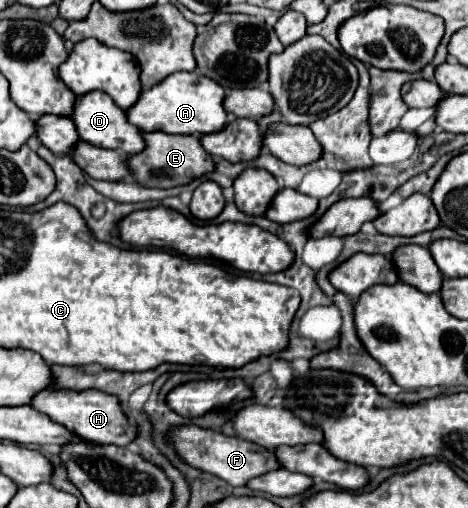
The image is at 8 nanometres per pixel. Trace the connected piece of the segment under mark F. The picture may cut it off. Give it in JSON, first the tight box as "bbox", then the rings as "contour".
{"bbox":[172,426,280,486],"contour":[[[182,426],[172,432],[172,444],[190,466],[212,472],[214,476],[226,480],[232,486],[246,486],[248,480],[280,468],[280,462],[272,450],[260,448],[258,444],[252,444],[242,438],[224,436],[222,432],[216,432],[216,430],[204,430],[198,426]]]}

